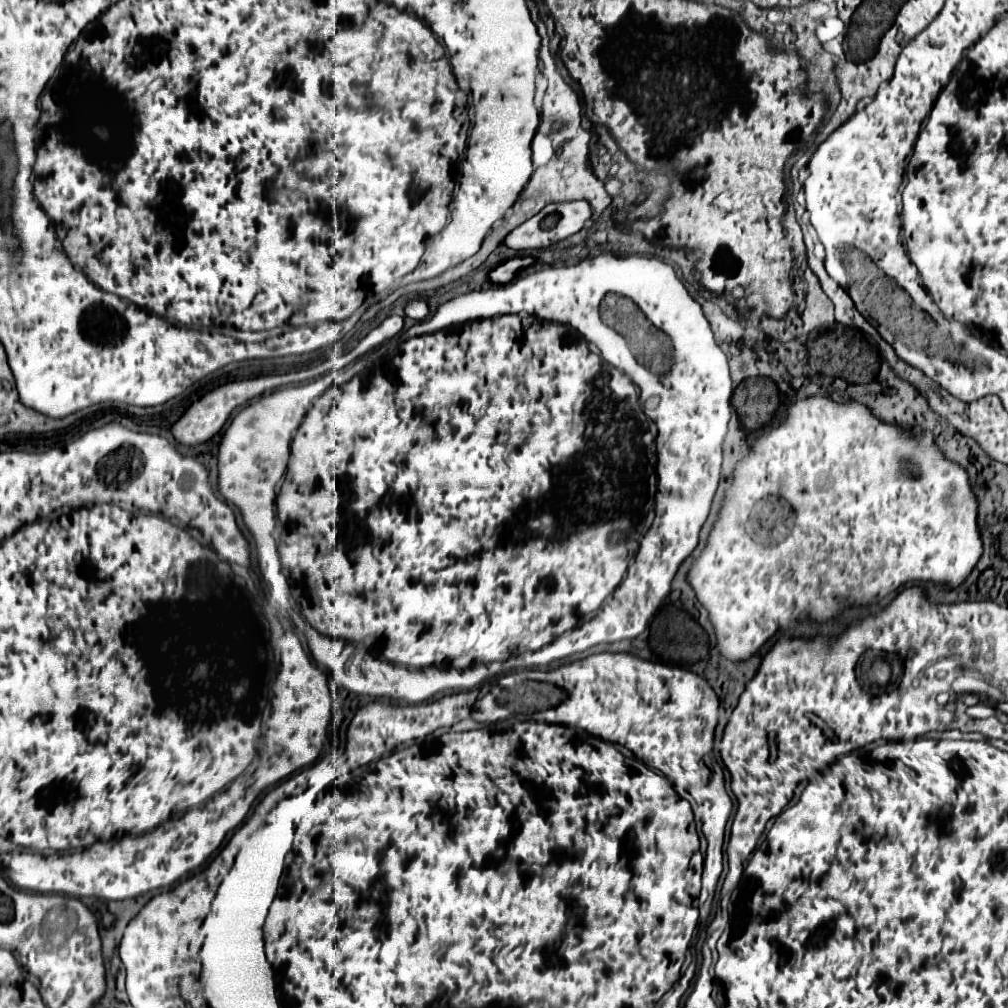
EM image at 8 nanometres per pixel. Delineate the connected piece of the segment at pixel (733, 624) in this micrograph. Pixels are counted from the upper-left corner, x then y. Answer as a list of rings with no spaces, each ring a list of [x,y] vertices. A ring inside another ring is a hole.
[[[813,395],[807,399],[791,401],[785,409],[785,417],[777,425],[770,425],[771,423],[758,430],[753,439],[752,436],[750,437],[749,453],[733,469],[733,481],[723,493],[723,503],[713,523],[713,529],[709,533],[707,545],[701,551],[701,555],[693,561],[691,569],[687,571],[687,583],[693,587],[697,601],[709,613],[709,621],[717,637],[717,649],[723,657],[735,663],[747,661],[783,627],[781,625],[783,619],[787,619],[789,623],[797,619],[801,621],[805,617],[811,617],[817,623],[833,619],[837,615],[837,605],[835,605],[837,597],[853,599],[853,597],[863,597],[863,593],[875,593],[875,597],[883,599],[885,595],[897,591],[901,585],[909,581],[929,581],[929,583],[939,583],[939,585],[947,585],[949,589],[955,589],[969,577],[969,573],[973,571],[973,567],[977,565],[983,553],[983,541],[981,541],[981,533],[977,525],[979,503],[971,489],[967,471],[959,463],[949,461],[941,453],[931,431],[915,433],[913,427],[881,423],[871,413],[871,409],[865,407],[863,403],[857,403],[857,401],[837,403],[825,395]],[[903,457],[913,467],[919,467],[921,475],[917,479],[909,479],[903,475],[899,467],[899,461]]]

